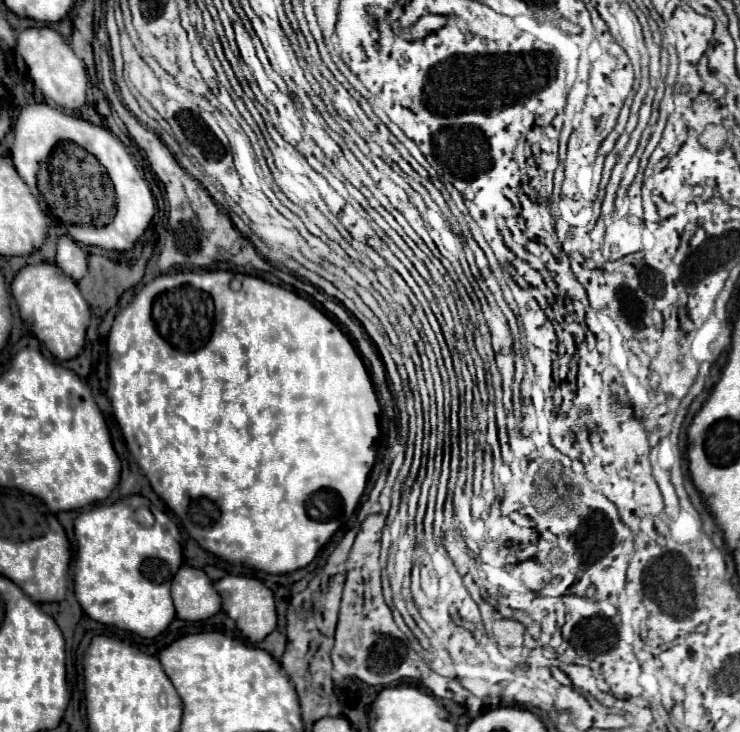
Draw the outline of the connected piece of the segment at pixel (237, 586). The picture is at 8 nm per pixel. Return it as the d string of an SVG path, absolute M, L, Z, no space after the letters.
M226 575L220 581L216 581L216 591L222 597L222 609L228 613L230 619L236 621L236 627L242 631L242 635L250 643L260 643L268 633L272 633L276 629L274 593L262 581L252 579L252 577Z

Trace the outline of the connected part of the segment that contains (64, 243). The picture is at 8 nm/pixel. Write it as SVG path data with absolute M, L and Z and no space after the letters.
M62 235L58 239L58 253L56 253L56 265L74 281L80 281L86 275L88 269L88 253L78 245L74 239Z

